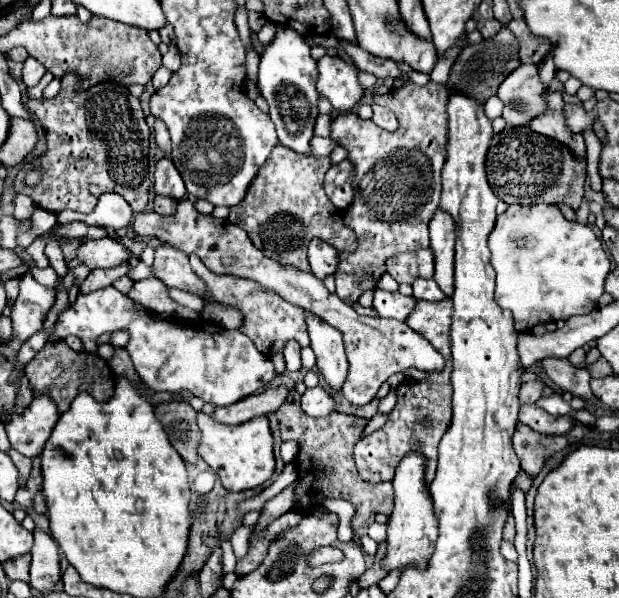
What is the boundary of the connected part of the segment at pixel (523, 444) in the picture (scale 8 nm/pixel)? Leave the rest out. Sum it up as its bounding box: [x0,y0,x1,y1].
[512,422,586,478]

